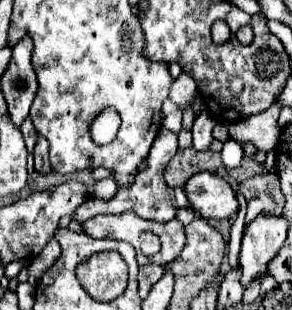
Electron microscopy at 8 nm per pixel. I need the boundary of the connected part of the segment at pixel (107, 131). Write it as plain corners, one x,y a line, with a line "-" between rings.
105,108
91,124
91,136
97,144
109,144
119,130
119,114
113,108

